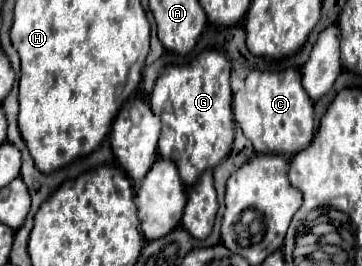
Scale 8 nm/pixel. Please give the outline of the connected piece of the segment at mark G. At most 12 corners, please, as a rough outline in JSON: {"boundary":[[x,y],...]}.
{"boundary":[[230,61],[166,67],[150,107],[184,185],[232,151]]}

